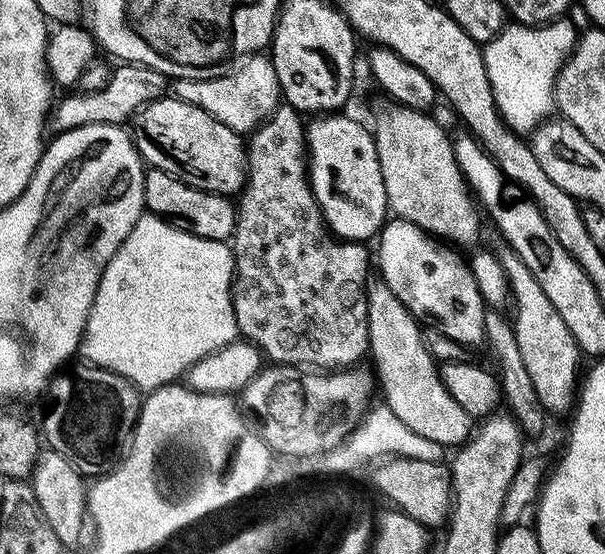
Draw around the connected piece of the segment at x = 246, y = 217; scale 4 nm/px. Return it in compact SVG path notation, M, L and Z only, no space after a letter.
M286 102L280 103L275 113L263 121L254 132L250 133L247 145L247 183L237 197L237 215L233 237L233 255L235 258L235 275L233 277L233 299L235 302L235 322L242 339L255 345L272 365L287 365L300 370L334 370L346 369L358 365L359 360L368 355L367 339L367 252L362 243L336 238L329 231L323 212L315 200L311 189L309 175L309 149L307 147L307 130L301 113Z

